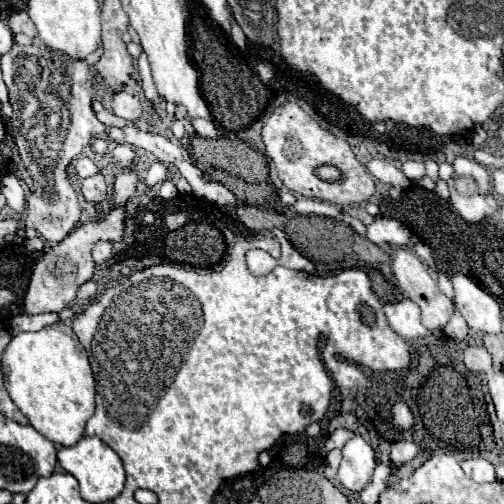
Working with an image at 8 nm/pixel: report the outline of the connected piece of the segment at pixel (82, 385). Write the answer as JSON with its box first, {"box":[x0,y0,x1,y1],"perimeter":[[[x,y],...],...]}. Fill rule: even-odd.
{"box":[2,321,96,447],"perimeter":[[[60,321],[60,323],[40,329],[36,333],[18,333],[6,347],[6,351],[2,355],[2,365],[4,365],[4,375],[6,375],[6,389],[12,397],[12,401],[22,411],[22,415],[30,421],[30,425],[40,435],[44,435],[46,439],[50,439],[56,445],[62,445],[62,447],[76,445],[80,441],[80,437],[84,435],[86,421],[94,415],[96,383],[94,383],[88,355],[86,355],[84,347],[80,345],[78,337],[74,335],[74,331],[70,327],[66,327],[66,323]]]}

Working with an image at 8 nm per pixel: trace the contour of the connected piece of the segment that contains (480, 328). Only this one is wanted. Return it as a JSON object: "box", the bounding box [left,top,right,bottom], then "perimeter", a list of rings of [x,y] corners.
{"box":[450,275,502,333],"perimeter":[[[452,275],[450,281],[454,285],[456,307],[464,315],[468,327],[478,333],[500,333],[502,311],[498,301],[464,275]]]}

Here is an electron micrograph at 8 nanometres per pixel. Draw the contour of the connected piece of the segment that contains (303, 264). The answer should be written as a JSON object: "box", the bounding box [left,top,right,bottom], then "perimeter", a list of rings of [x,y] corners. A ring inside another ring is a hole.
{"box":[272,229,316,273],"perimeter":[[[274,229],[272,233],[274,233],[274,237],[282,243],[282,257],[278,259],[280,265],[290,267],[290,269],[300,269],[300,271],[306,271],[306,273],[314,273],[314,271],[316,271],[314,263],[308,261],[306,257],[302,257],[302,255],[288,243],[288,239],[284,237],[284,233],[282,233],[280,229]]]}

